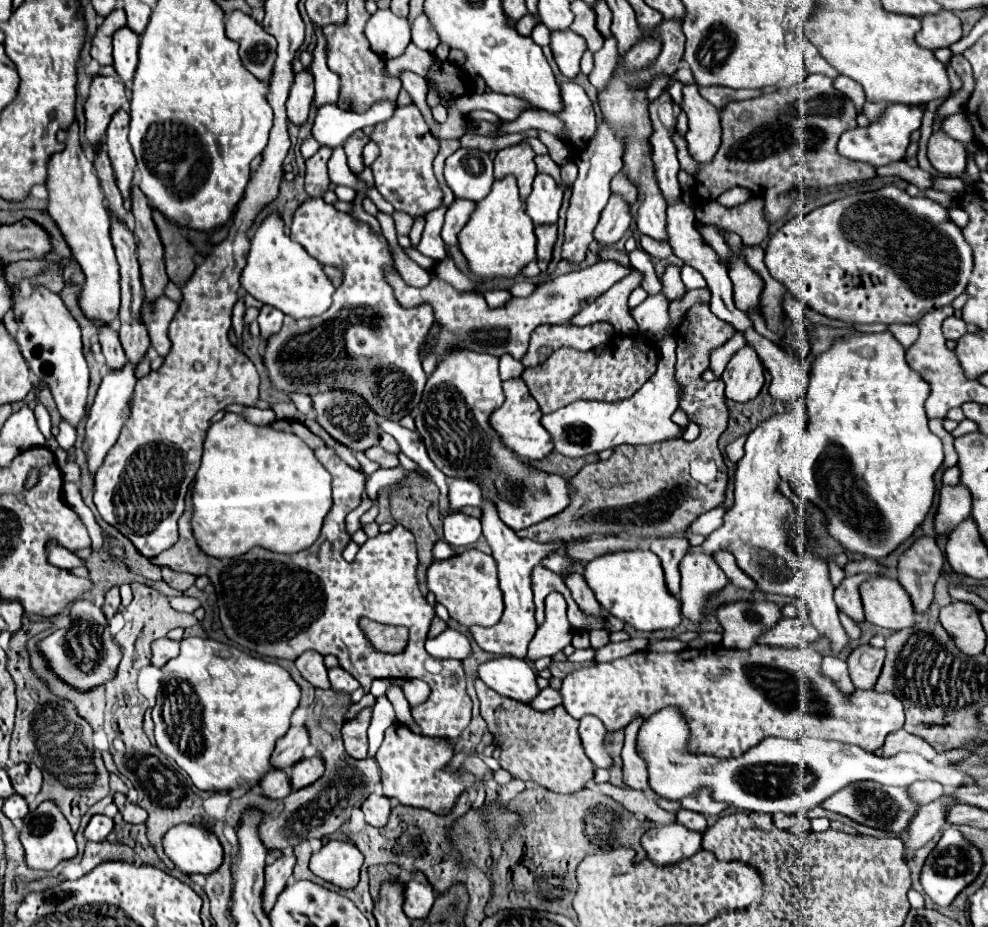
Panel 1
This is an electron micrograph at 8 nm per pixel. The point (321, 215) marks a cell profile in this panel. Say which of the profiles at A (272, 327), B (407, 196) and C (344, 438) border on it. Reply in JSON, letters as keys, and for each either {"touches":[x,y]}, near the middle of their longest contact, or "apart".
{"A":{"touches":[278,331]},"B":"apart","C":{"touches":[354,394]}}

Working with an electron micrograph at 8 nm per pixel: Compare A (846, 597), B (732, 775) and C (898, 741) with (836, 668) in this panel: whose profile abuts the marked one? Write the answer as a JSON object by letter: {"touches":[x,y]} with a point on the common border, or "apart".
{"A":"apart","B":"apart","C":"apart"}

